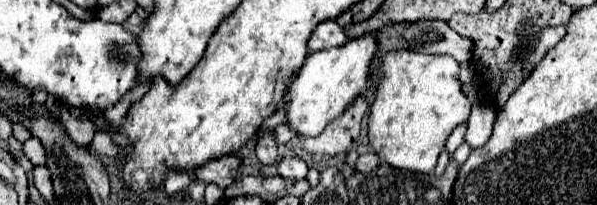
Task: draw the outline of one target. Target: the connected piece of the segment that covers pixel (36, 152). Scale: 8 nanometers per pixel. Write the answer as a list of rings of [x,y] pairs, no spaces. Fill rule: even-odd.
[[[30,137],[30,139],[24,143],[22,149],[24,149],[24,155],[32,161],[32,165],[44,165],[46,155],[44,155],[42,143],[40,143],[36,137]]]

